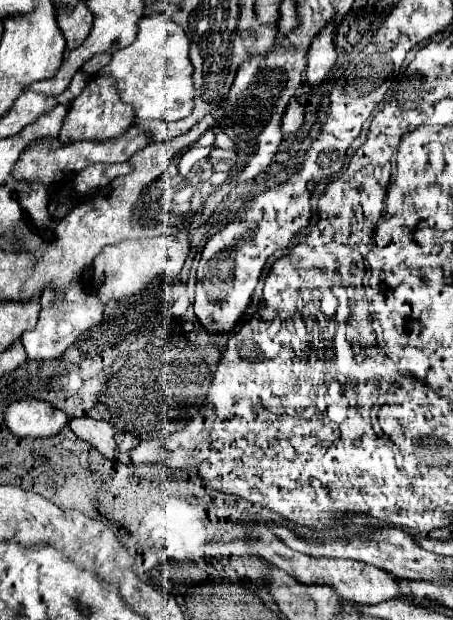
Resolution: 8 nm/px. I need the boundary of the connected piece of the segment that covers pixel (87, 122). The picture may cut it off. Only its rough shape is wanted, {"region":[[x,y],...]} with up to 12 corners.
{"region":[[93,77],[59,141],[109,141],[133,125],[115,83]]}

